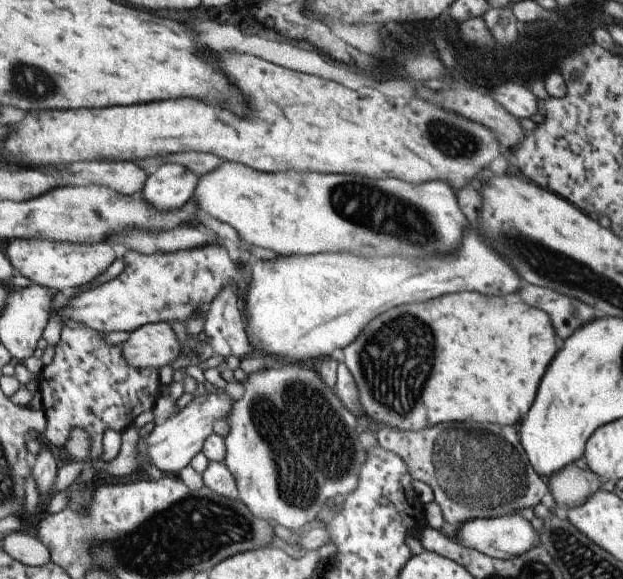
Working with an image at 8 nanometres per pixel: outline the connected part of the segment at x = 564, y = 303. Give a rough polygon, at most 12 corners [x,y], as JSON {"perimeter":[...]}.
{"perimeter":[[520,285],[518,297],[548,315],[566,339],[594,317],[592,309],[554,291]]}

